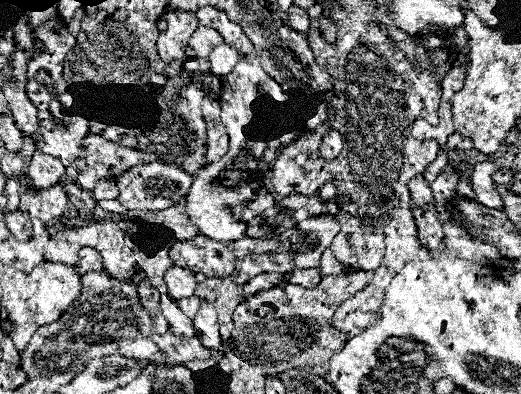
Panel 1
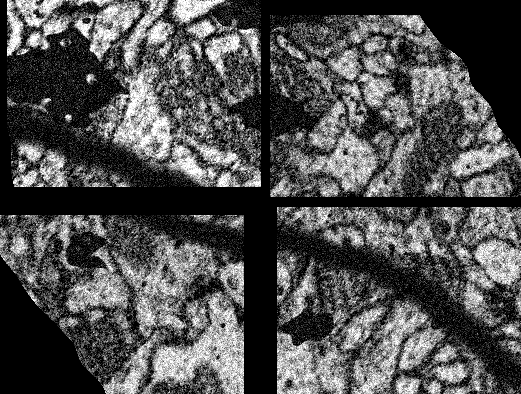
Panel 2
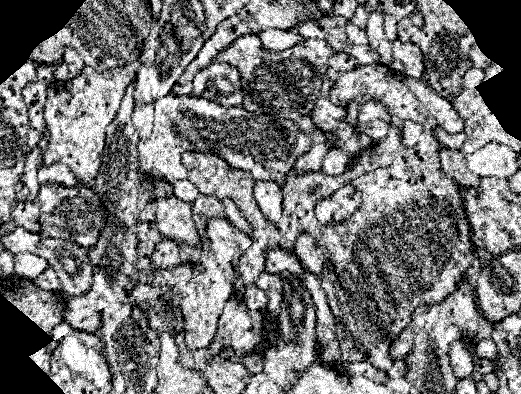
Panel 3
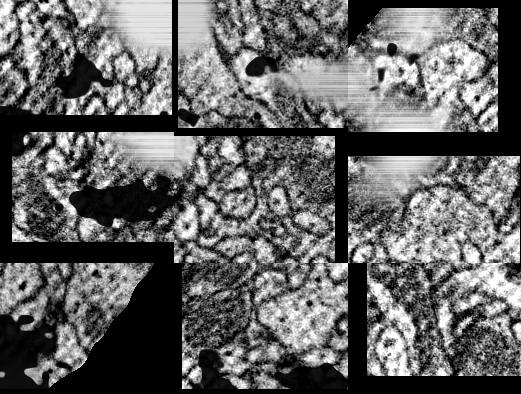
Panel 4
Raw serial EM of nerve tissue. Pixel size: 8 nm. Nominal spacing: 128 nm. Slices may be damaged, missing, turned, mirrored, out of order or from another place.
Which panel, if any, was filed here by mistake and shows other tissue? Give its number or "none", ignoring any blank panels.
none

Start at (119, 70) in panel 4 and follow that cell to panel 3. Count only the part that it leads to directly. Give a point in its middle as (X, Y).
(203, 207)

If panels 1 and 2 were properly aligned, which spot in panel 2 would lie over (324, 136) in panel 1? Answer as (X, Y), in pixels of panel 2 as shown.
(354, 237)

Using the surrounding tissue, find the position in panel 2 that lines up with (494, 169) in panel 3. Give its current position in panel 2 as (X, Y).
(485, 262)

